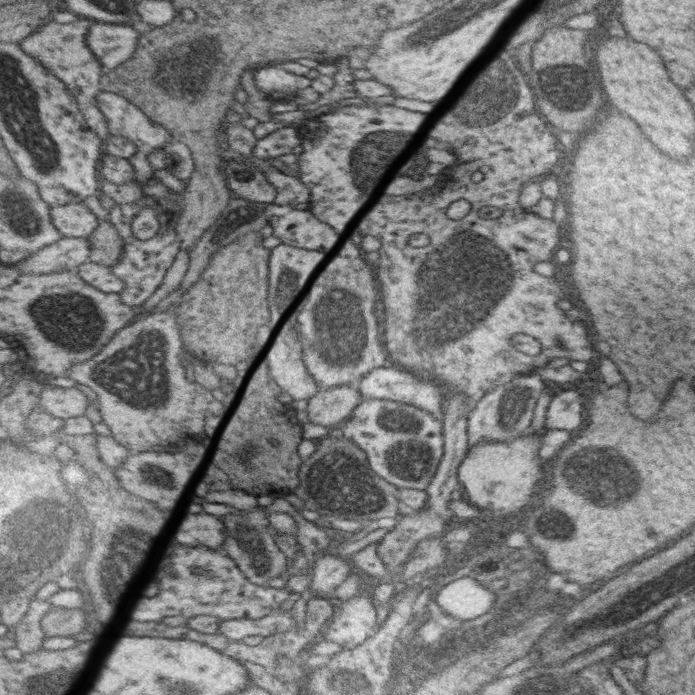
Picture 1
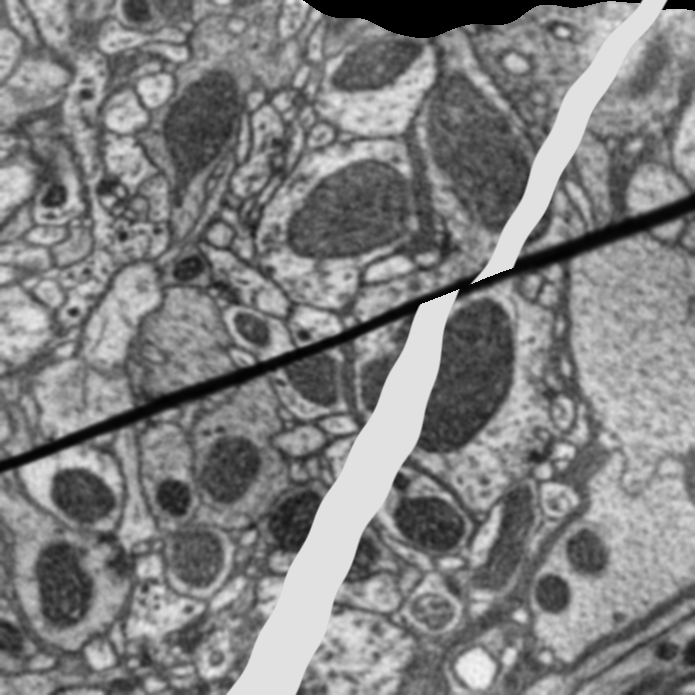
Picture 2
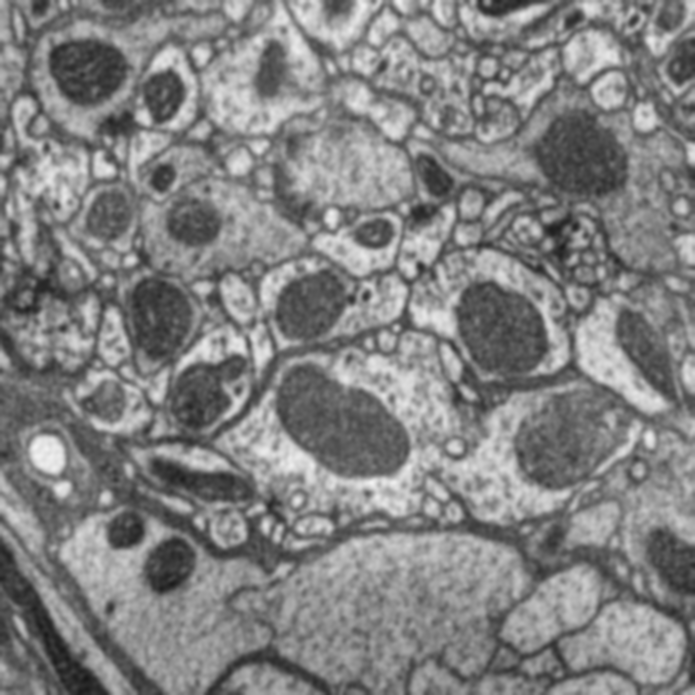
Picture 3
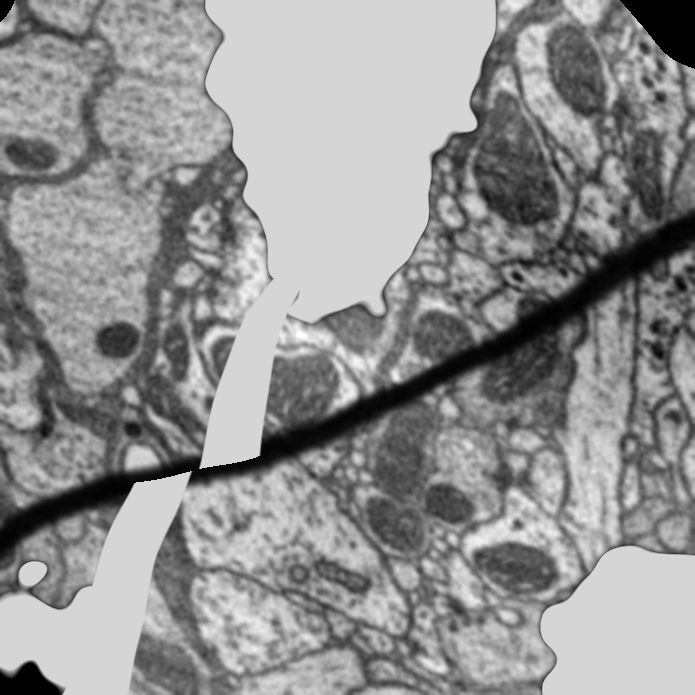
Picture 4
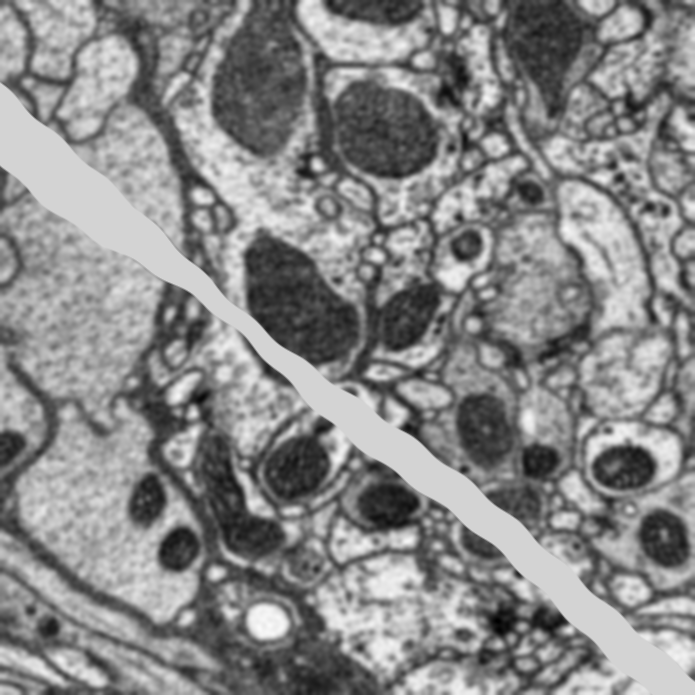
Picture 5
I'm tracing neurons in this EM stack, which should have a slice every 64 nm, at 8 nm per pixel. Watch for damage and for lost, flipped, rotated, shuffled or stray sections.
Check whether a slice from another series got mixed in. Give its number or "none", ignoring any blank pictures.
none

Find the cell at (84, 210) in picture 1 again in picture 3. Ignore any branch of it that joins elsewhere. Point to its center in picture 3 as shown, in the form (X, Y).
(443, 10)

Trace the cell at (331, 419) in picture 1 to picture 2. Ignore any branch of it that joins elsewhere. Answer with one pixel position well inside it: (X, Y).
(304, 441)

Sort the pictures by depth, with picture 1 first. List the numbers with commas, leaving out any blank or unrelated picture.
1, 3, 2, 5, 4

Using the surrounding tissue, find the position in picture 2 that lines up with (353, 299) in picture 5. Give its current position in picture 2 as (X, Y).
(360, 353)

